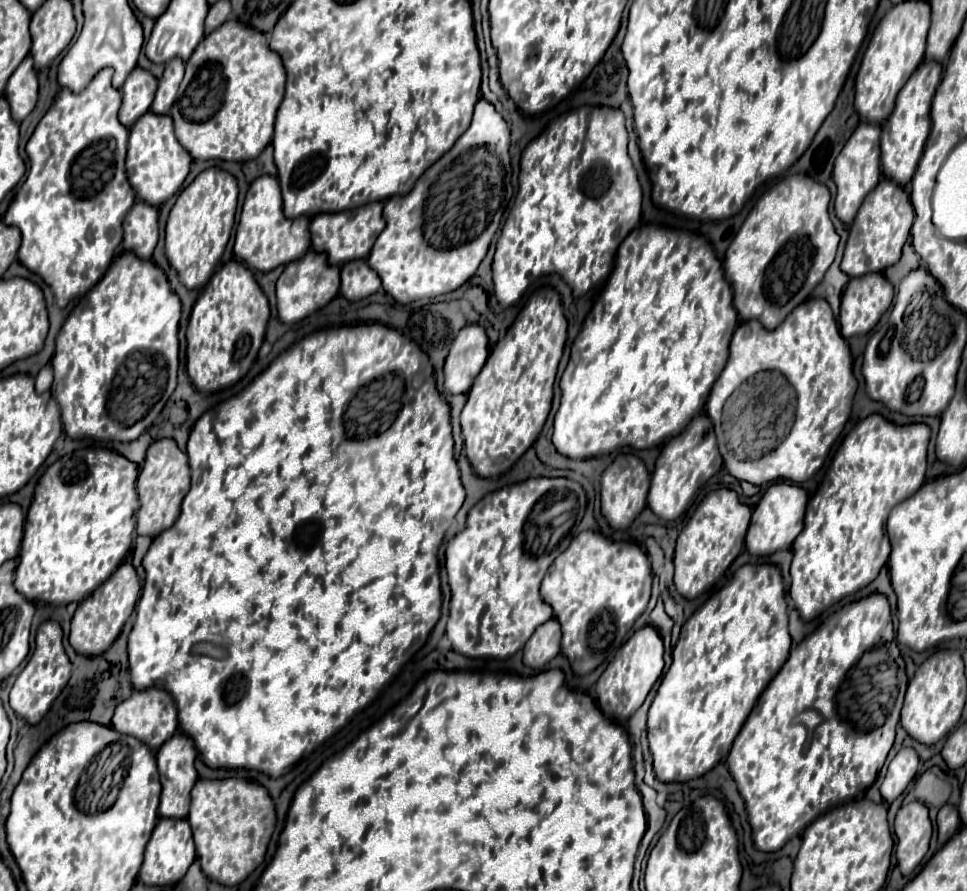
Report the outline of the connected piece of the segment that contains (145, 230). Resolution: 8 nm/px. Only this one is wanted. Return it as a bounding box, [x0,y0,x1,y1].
[123,200,159,260]

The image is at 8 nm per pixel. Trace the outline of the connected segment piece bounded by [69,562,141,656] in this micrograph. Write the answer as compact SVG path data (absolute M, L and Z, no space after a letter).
M123 562L111 576L109 576L109 602L103 602L103 584L91 594L87 596L75 610L73 620L71 620L71 636L69 642L71 646L85 656L97 656L101 652L105 652L113 640L119 636L125 620L131 616L137 600L139 600L139 592L141 592L141 582L139 576L133 568L131 562Z

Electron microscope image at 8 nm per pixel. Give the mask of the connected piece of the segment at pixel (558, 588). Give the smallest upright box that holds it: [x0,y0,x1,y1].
[541,530,653,674]

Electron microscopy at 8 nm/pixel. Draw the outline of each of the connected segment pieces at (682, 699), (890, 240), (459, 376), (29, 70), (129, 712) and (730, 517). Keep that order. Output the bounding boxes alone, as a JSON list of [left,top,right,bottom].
[[649,564,791,782],[841,178,915,278],[445,324,489,394],[5,54,37,122],[111,688,177,750],[673,488,751,600]]

